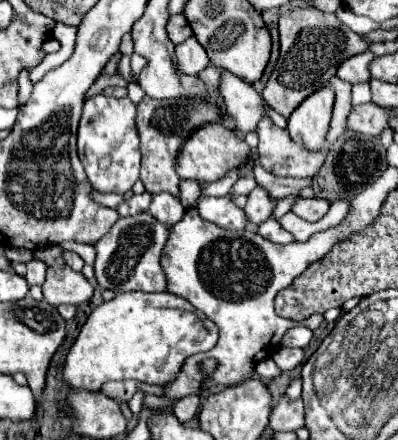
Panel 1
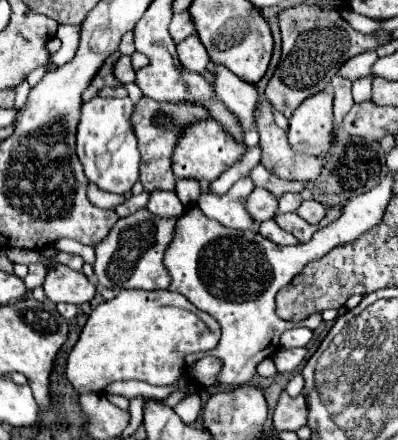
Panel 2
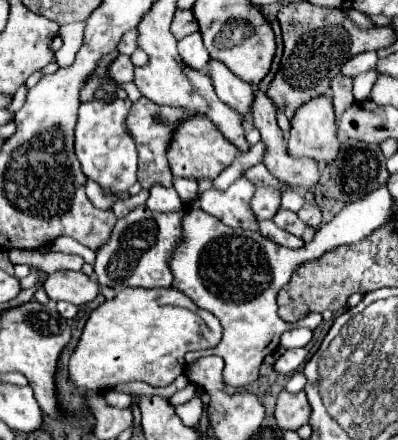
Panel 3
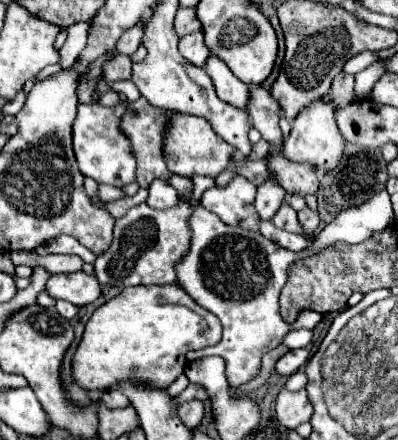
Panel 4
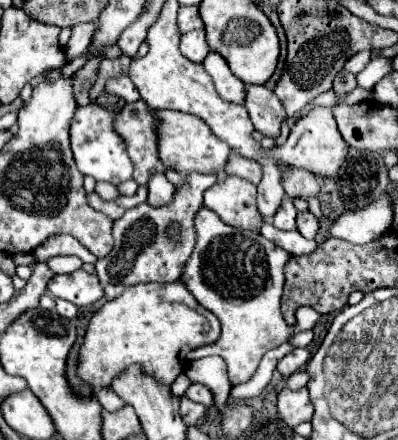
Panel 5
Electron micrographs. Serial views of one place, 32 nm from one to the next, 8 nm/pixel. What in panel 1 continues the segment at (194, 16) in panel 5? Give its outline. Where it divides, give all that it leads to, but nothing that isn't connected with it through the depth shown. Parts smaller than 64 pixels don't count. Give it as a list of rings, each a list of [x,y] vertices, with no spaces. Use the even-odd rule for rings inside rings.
[[[176,14],[176,16],[170,18],[170,22],[168,22],[168,36],[170,36],[170,40],[174,44],[180,44],[188,36],[192,36],[192,28],[190,28],[190,24],[188,24],[184,14]]]

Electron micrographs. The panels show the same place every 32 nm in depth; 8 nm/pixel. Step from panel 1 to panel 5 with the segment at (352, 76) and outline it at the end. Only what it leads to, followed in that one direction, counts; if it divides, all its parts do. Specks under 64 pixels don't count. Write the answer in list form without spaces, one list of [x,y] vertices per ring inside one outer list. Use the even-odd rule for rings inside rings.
[[[360,50],[360,52],[356,52],[352,58],[348,58],[348,62],[344,64],[344,68],[346,68],[348,72],[356,74],[356,72],[360,72],[370,60],[372,60],[372,54],[370,54],[368,50]]]

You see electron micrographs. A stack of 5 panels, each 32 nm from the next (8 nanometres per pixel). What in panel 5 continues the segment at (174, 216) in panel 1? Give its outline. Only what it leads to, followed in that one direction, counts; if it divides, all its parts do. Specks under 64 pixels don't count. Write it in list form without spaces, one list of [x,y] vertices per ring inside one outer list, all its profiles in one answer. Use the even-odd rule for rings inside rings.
[[[152,172],[150,180],[148,180],[148,202],[150,204],[168,204],[168,200],[172,200],[172,192],[174,192],[174,184],[170,184],[166,180],[164,174],[160,172]]]

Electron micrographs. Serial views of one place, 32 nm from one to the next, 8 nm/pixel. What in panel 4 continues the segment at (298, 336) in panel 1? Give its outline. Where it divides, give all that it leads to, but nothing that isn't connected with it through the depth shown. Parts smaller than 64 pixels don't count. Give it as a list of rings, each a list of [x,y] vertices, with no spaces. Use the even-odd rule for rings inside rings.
[[[290,332],[284,338],[284,344],[290,348],[300,348],[300,346],[308,346],[312,340],[312,332]]]

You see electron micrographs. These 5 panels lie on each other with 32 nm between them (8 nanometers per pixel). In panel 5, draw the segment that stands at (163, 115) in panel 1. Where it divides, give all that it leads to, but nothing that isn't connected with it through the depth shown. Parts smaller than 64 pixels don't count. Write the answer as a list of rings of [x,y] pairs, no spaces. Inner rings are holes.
[[[144,100],[126,104],[114,116],[114,130],[126,144],[126,152],[134,162],[134,180],[138,184],[148,182],[152,168],[156,168],[156,172],[166,170],[156,156],[158,148],[152,110],[144,104]]]

